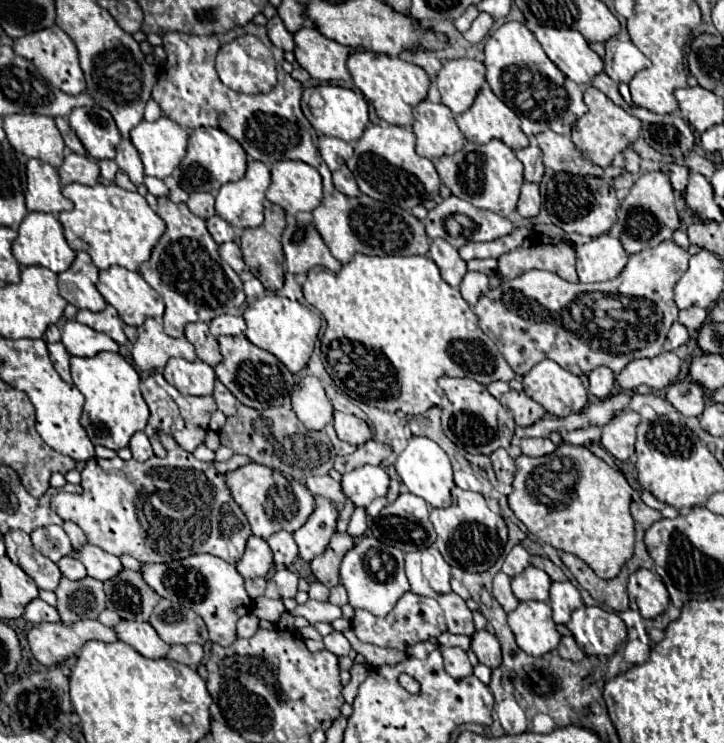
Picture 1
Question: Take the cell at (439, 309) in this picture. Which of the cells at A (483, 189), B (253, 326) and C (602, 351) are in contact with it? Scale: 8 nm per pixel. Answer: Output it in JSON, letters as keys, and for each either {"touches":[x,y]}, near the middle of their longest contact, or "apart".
{"A":"apart","B":{"touches":[315,311]},"C":{"touches":[493,342]}}

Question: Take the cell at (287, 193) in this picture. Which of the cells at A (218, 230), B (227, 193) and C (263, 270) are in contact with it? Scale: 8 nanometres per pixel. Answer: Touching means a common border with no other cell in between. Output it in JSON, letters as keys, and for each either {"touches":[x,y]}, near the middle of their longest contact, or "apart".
{"A":"apart","B":{"touches":[270,182]},"C":{"touches":[277,205]}}

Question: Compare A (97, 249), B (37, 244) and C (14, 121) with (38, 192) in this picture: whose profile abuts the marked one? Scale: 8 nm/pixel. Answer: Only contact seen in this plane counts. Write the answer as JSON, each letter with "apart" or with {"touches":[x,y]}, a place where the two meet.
{"A":{"touches":[69,199]},"B":{"touches":[43,211]},"C":{"touches":[44,161]}}

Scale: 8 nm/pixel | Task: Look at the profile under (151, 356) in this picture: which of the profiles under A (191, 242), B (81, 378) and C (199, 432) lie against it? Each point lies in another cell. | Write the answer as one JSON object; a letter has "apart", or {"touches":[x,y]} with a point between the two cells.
{"A":{"touches":[167,333]},"B":{"touches":[136,369]},"C":{"touches":[152,371]}}

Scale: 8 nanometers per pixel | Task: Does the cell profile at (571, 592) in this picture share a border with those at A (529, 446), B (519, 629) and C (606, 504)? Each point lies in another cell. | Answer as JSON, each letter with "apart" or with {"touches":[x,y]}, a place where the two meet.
{"A":"apart","B":{"touches":[552,614]},"C":"apart"}

